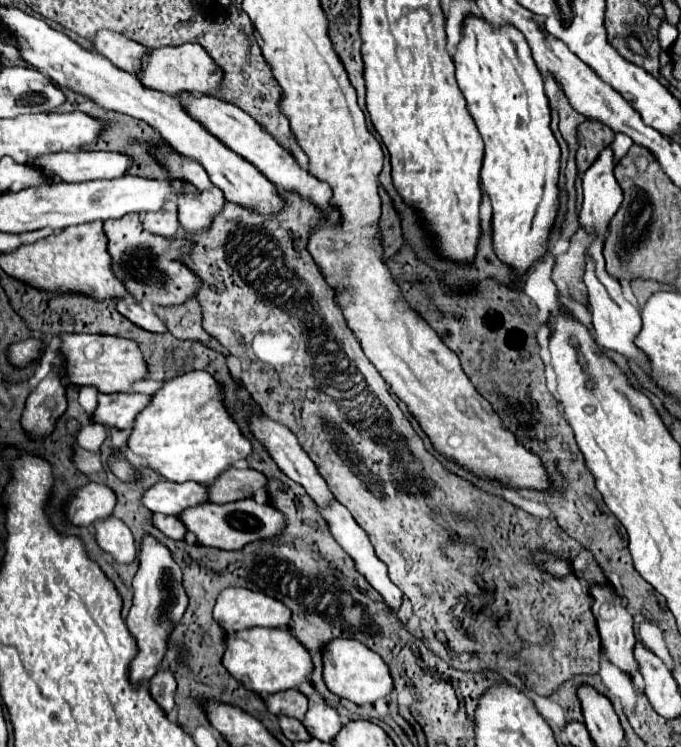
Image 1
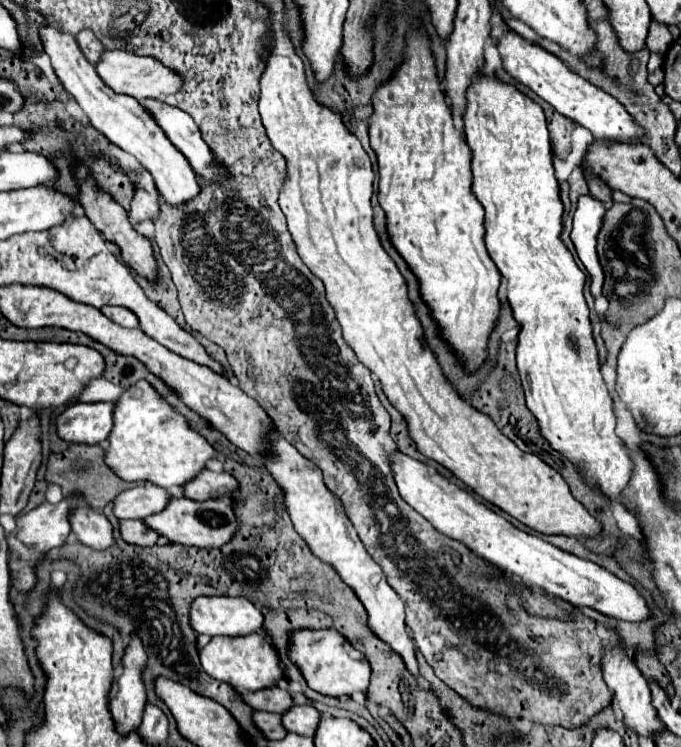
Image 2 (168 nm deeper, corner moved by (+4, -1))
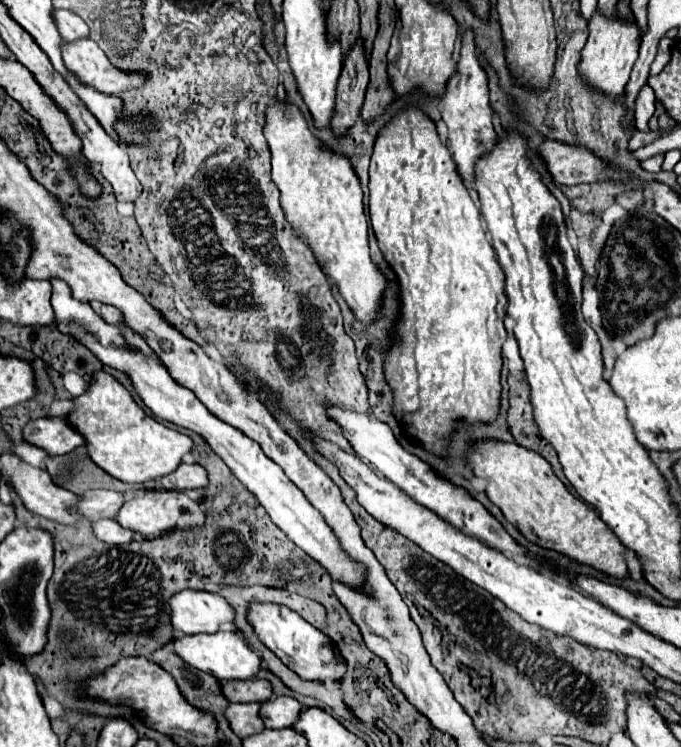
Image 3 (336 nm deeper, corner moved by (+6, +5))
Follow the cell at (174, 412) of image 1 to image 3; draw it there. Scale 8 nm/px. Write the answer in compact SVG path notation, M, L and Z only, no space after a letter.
M107 372L95 374L89 390L75 398L75 408L67 414L67 420L85 436L91 460L121 482L149 482L167 476L179 468L181 458L193 448L193 440L187 434L159 424Z

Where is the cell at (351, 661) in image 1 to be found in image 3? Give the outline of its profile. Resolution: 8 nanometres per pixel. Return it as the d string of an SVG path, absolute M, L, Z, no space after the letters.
M251 604L249 622L257 630L261 642L267 644L269 650L273 650L279 656L279 660L287 668L291 668L299 678L317 680L317 682L323 682L323 680L339 682L341 676L345 676L345 672L347 672L345 660L339 656L333 642L329 642L329 638L321 630L317 630L309 622L305 622L297 612L289 610L287 606Z

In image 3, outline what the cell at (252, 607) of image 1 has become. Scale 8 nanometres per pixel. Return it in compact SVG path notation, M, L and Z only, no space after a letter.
M183 590L171 598L171 622L185 634L211 634L233 620L235 610L221 594Z

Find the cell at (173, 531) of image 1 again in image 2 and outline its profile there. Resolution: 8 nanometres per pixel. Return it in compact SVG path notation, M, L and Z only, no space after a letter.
M119 520L119 532L121 538L133 546L155 546L159 538L143 520Z

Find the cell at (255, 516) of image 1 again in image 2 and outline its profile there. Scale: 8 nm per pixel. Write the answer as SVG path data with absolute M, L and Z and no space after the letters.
M171 498L171 502L167 502L167 506L159 514L151 514L151 518L145 518L143 522L147 524L147 528L155 530L159 536L165 536L173 544L197 548L219 548L229 542L239 528L233 506L229 506L229 502L225 500L195 502L189 498Z

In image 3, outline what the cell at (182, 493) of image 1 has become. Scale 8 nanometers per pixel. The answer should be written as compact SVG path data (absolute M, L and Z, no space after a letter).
M93 490L81 496L77 510L87 520L101 520L101 518L115 518L125 504L125 496L115 490Z

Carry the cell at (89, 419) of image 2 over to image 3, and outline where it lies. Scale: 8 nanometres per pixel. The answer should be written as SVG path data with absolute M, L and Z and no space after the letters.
M39 418L29 422L23 428L23 438L43 450L47 454L65 454L77 446L85 444L85 438L65 420L61 418Z

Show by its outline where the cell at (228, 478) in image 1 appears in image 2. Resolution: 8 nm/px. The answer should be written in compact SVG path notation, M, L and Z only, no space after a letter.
M201 470L191 482L183 486L183 494L191 500L209 500L209 498L221 498L221 496L231 496L237 488L237 482L231 474L227 472L211 472L211 470Z

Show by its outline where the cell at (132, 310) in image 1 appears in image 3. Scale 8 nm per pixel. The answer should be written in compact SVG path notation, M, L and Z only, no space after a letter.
M91 302L91 308L109 324L119 324L123 320L121 312L109 304L103 304L103 302Z

